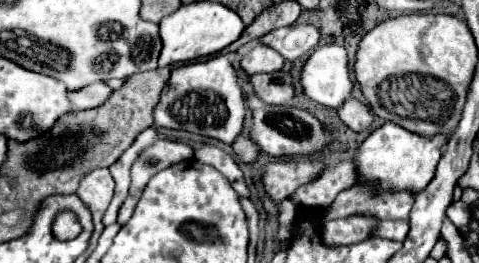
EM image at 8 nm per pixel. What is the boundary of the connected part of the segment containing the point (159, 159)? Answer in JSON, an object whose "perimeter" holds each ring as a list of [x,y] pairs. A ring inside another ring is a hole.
{"perimeter":[[[157,139],[155,147],[151,147],[143,157],[139,157],[139,163],[133,165],[131,169],[131,189],[129,189],[129,197],[127,201],[121,205],[119,209],[119,217],[117,223],[125,225],[131,215],[133,209],[137,205],[137,201],[141,199],[141,191],[145,189],[145,185],[149,183],[149,179],[159,173],[159,169],[165,169],[177,161],[189,159],[193,155],[193,149],[185,143],[177,143],[177,141],[165,141],[165,139]]]}

